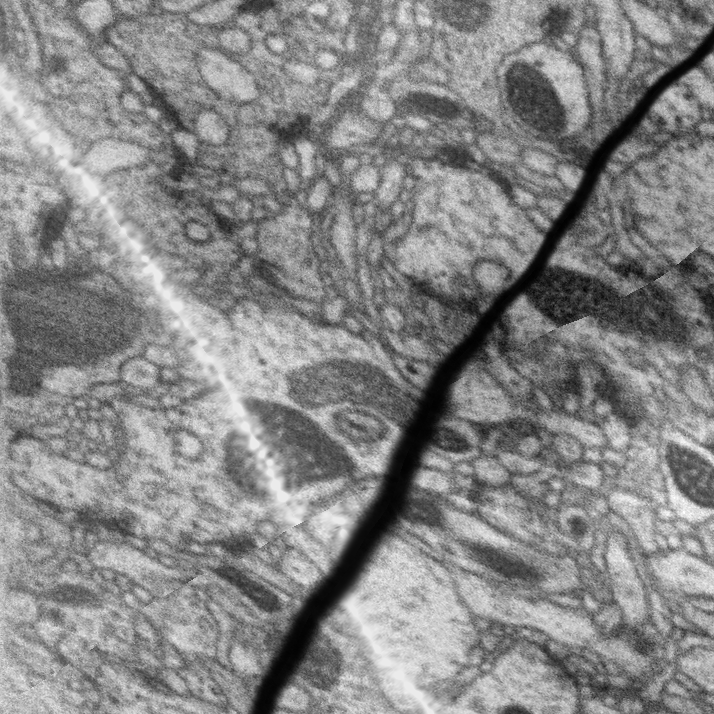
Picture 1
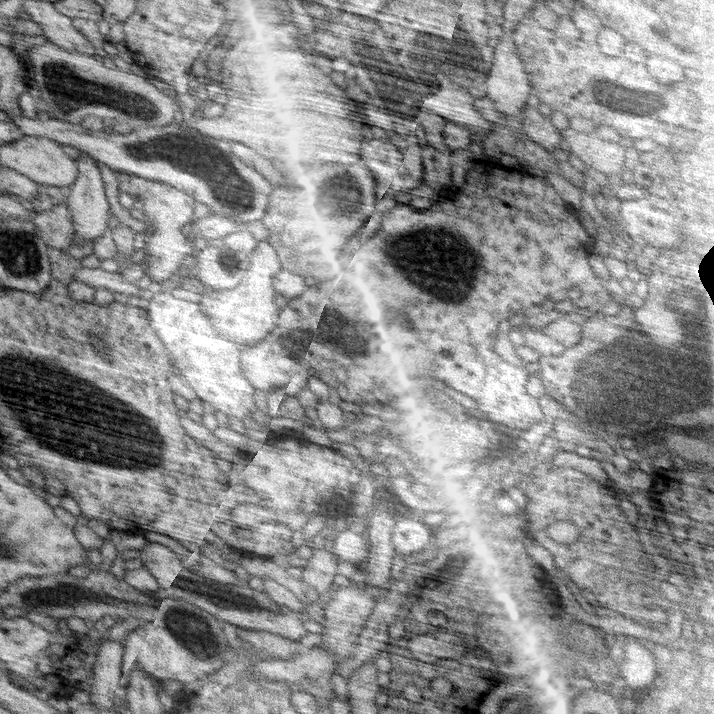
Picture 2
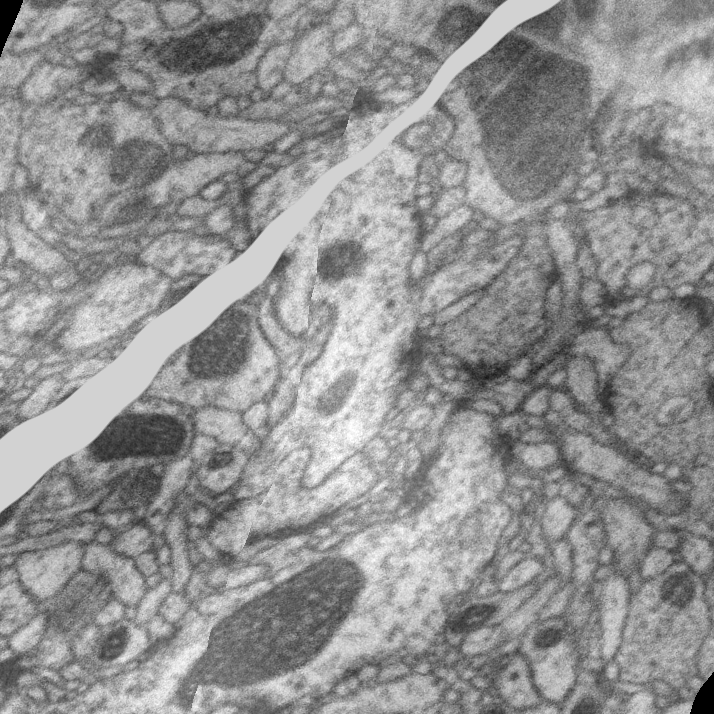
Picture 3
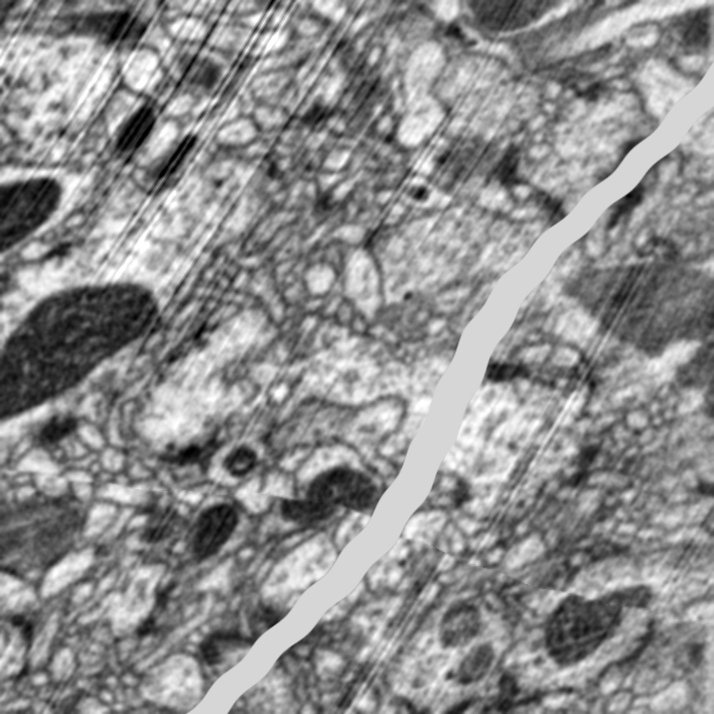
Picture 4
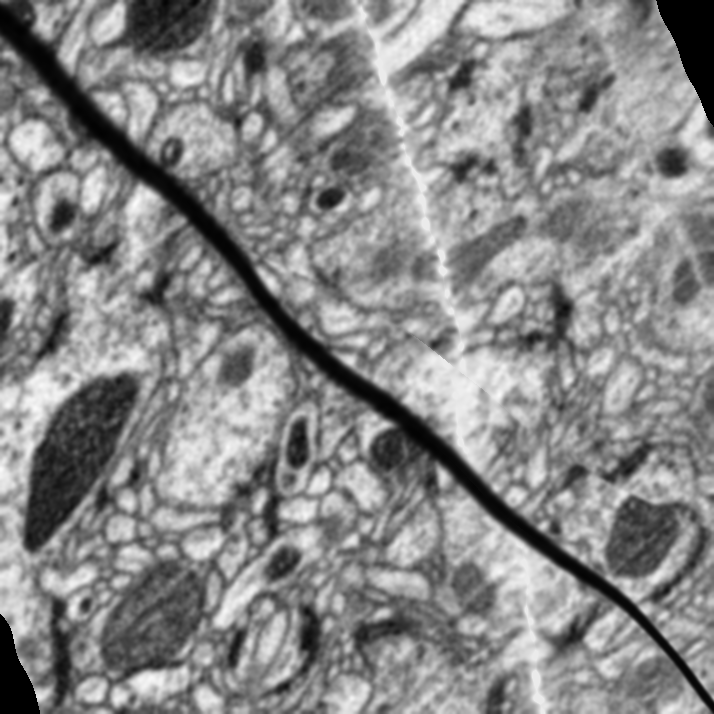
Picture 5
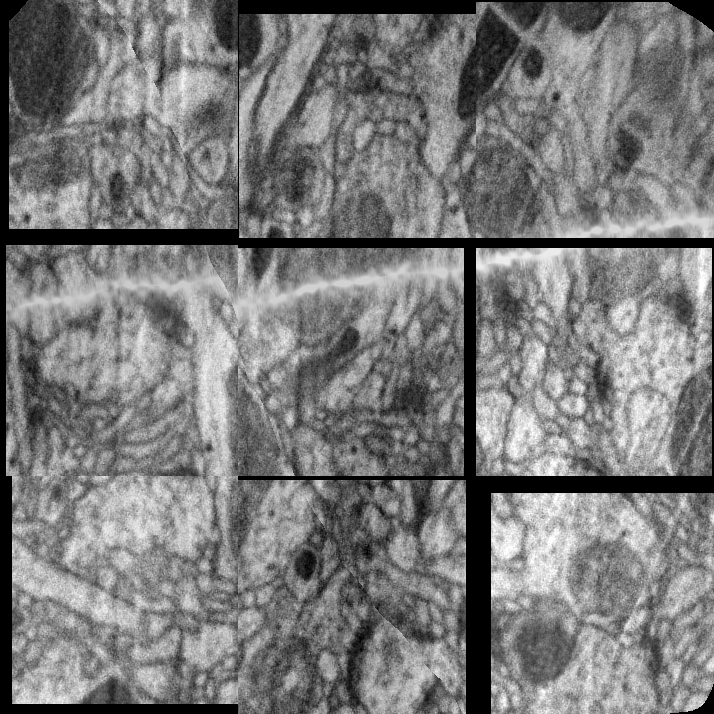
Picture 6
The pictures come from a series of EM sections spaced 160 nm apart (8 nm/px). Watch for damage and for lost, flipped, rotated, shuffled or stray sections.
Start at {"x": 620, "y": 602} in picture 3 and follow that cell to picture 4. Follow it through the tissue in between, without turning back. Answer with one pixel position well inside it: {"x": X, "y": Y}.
{"x": 185, "y": 29}

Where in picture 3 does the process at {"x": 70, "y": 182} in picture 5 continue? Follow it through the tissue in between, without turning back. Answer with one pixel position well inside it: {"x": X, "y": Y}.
{"x": 510, "y": 677}

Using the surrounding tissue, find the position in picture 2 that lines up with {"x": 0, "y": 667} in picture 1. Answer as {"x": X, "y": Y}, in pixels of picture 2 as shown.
{"x": 704, "y": 30}

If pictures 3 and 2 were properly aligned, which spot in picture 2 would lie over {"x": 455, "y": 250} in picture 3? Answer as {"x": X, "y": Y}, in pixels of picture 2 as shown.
{"x": 489, "y": 367}

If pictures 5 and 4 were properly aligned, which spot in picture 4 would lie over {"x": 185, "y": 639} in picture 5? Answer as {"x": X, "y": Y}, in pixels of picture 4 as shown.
{"x": 56, "y": 564}

